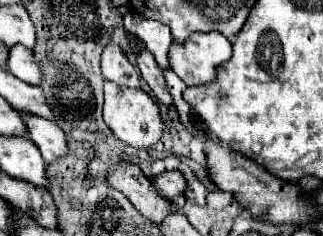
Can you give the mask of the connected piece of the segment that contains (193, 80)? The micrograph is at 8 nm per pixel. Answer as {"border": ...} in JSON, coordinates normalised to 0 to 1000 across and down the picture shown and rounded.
{"border":[[[604,136],[573,178],[536,178],[523,203],[523,271],[529,297],[579,356],[579,364],[616,364],[616,356],[653,356],[666,322],[666,280],[715,246],[715,178],[684,136]]]}

